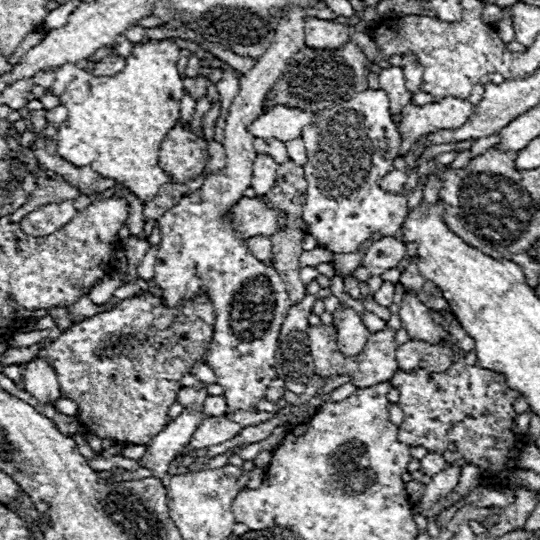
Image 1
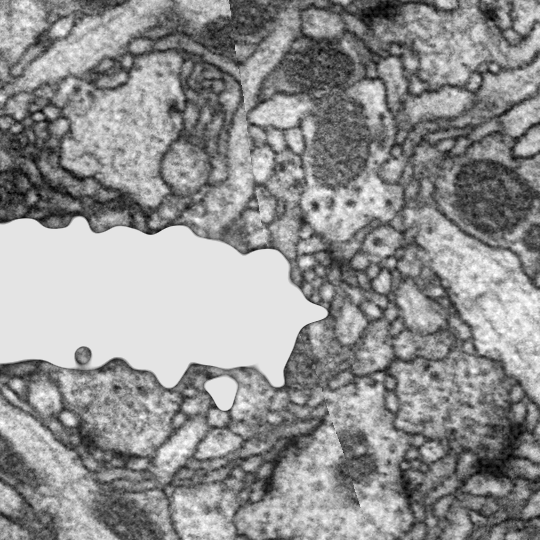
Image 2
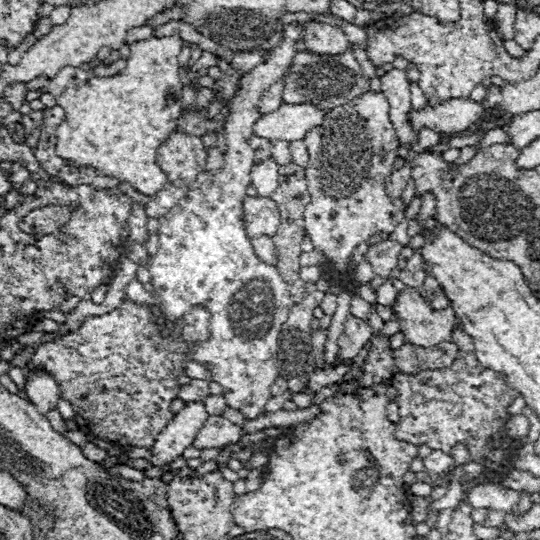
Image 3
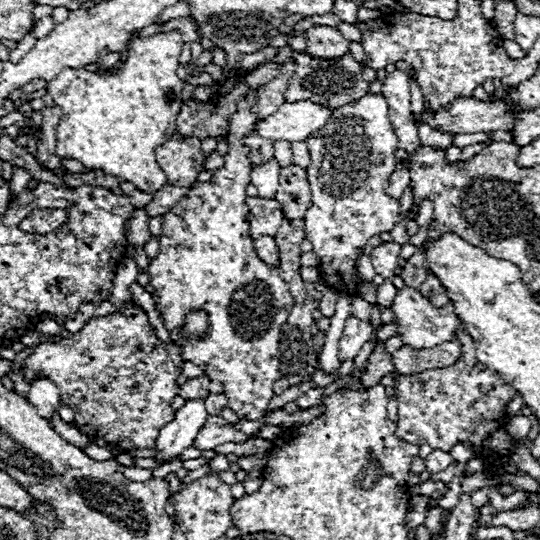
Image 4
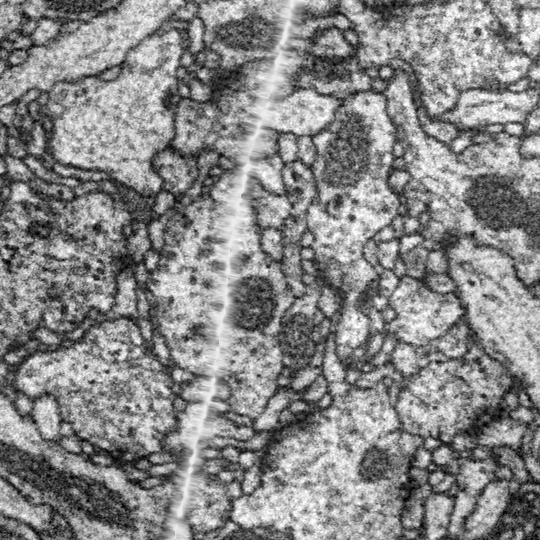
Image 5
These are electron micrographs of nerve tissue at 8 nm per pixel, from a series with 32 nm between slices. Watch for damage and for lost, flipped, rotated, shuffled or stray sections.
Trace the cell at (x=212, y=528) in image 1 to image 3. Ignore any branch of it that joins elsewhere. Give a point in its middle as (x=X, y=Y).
(x=201, y=507)

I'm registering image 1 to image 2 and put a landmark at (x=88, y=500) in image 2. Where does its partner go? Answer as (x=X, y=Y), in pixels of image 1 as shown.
(x=85, y=488)

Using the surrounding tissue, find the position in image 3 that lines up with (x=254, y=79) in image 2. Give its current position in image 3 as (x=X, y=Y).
(x=257, y=91)

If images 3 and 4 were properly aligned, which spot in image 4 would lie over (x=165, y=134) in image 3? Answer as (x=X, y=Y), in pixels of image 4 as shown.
(x=165, y=134)

